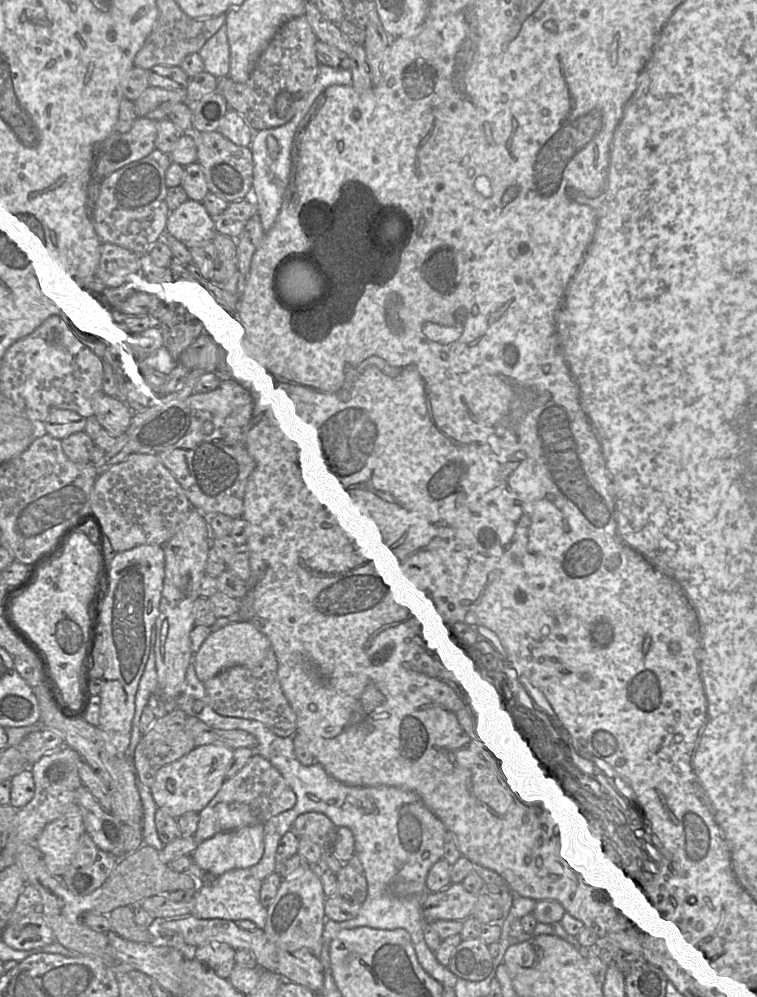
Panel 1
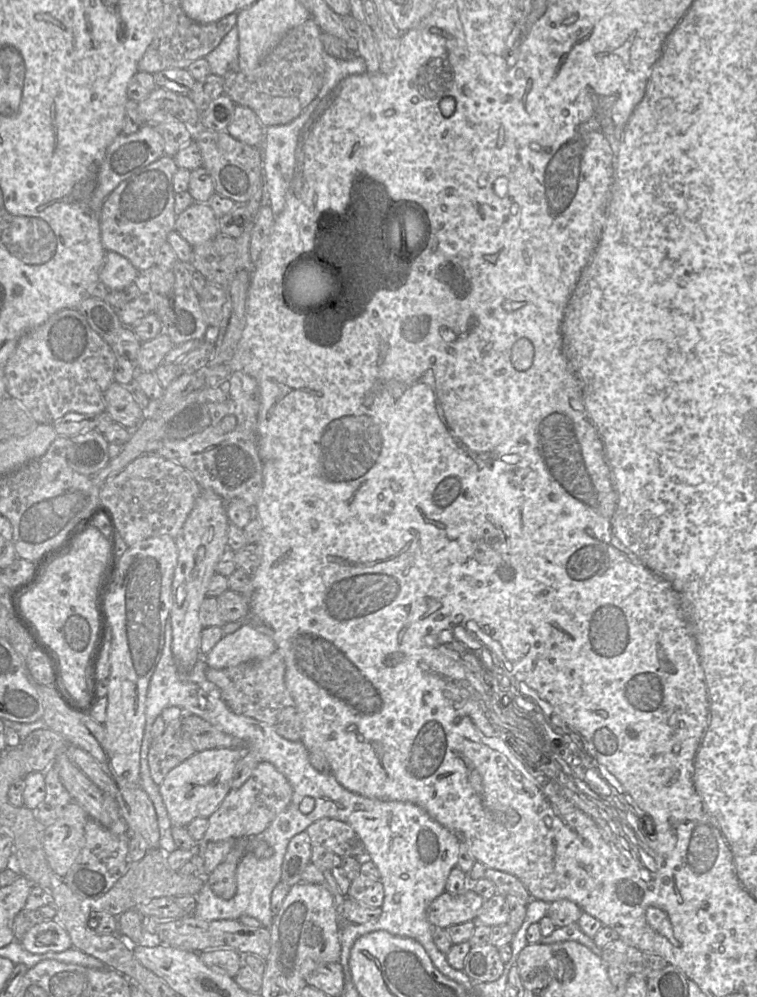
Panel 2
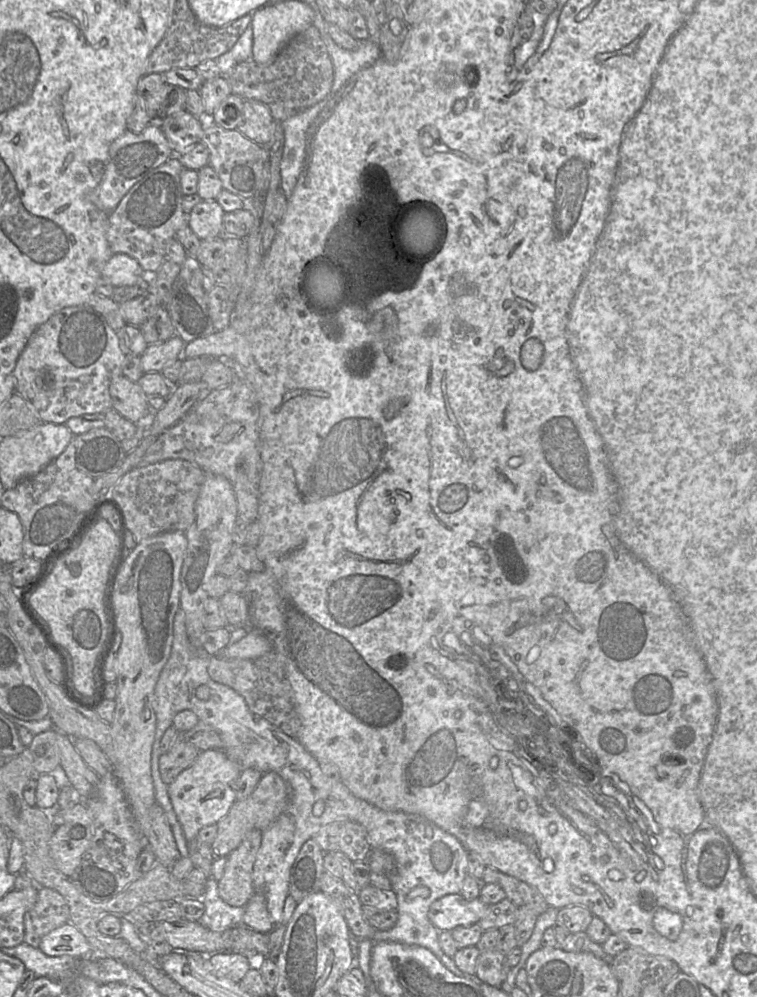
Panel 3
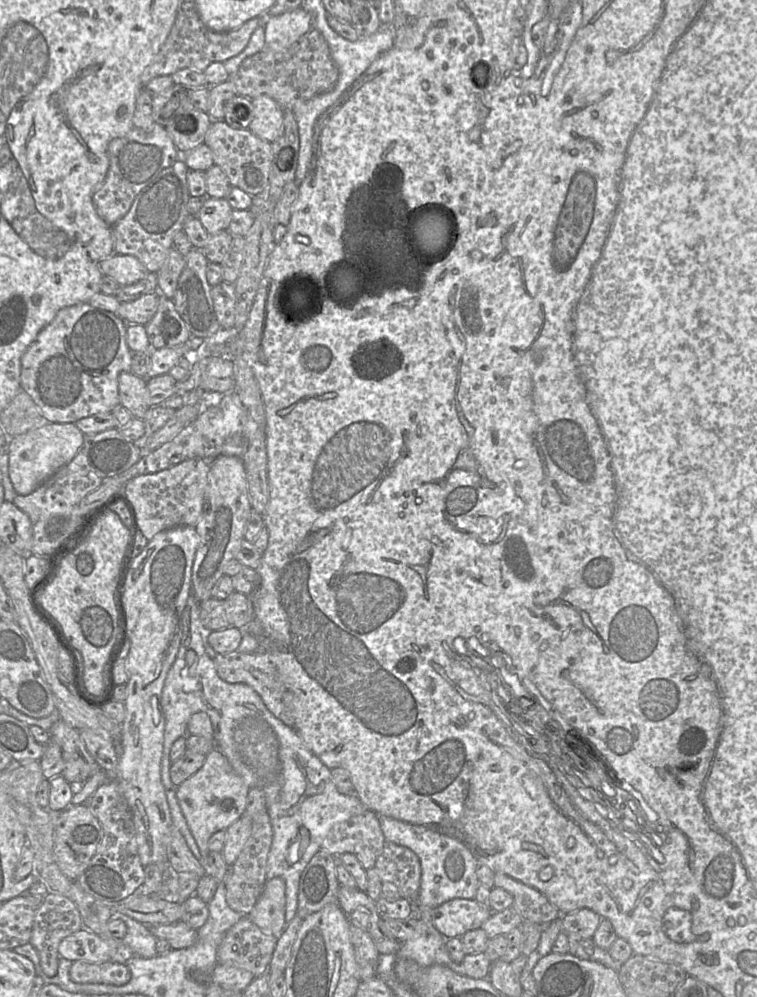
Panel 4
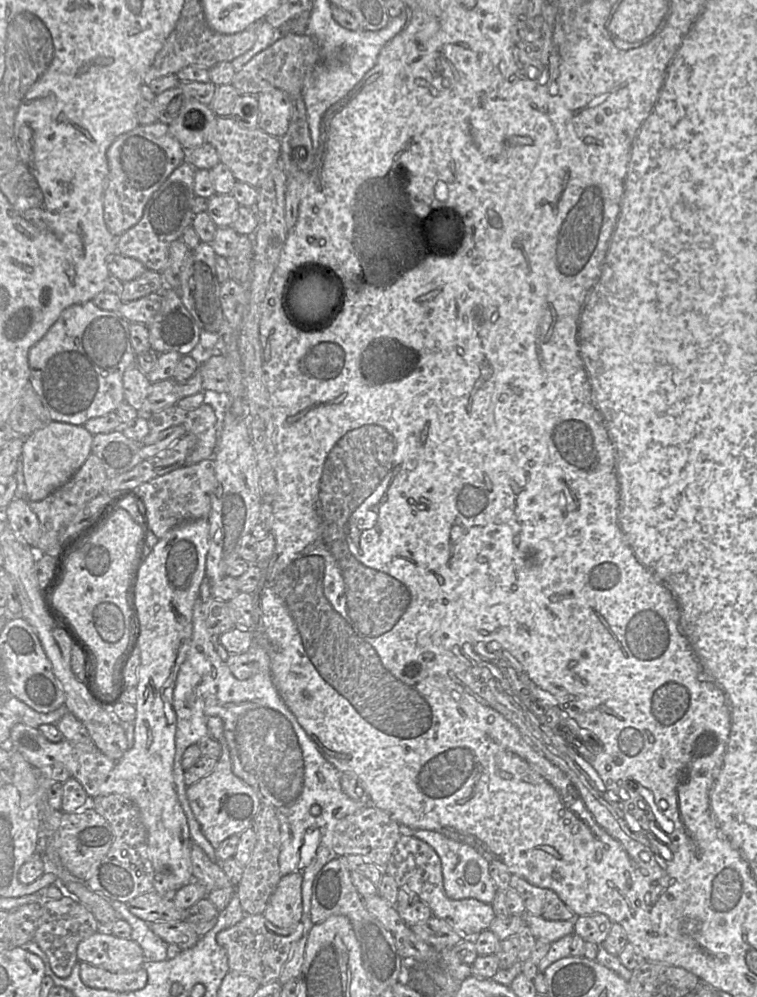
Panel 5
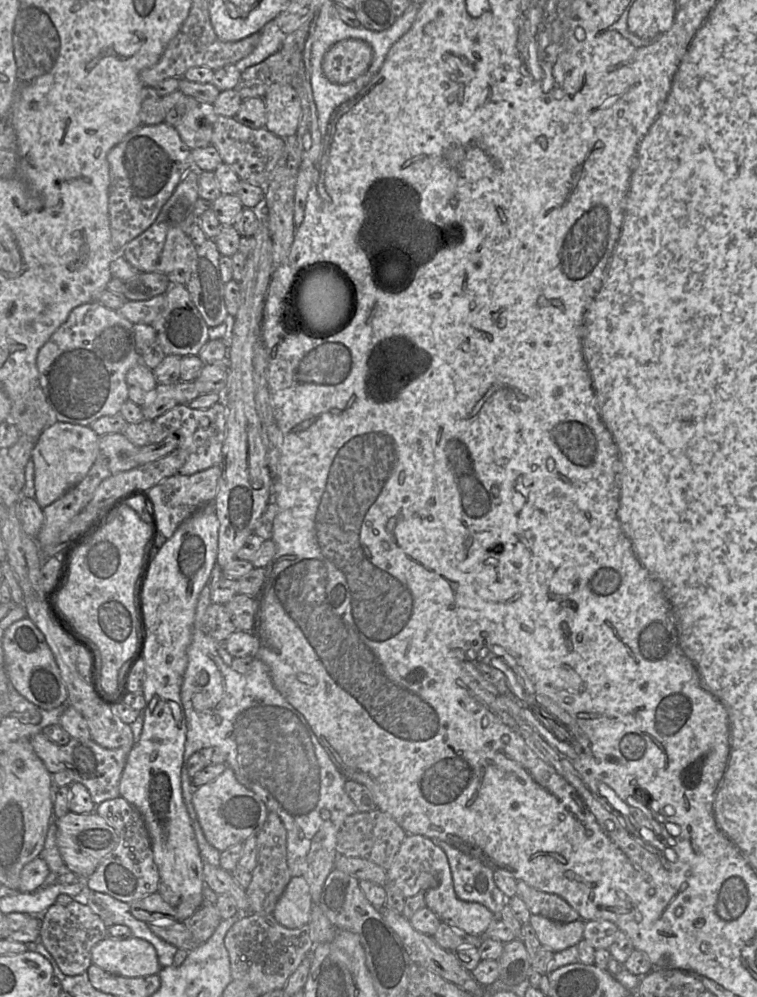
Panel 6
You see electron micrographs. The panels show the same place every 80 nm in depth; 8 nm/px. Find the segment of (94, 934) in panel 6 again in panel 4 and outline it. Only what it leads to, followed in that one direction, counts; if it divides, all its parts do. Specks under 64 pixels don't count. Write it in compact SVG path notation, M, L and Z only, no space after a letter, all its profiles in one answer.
M54 892L42 897L29 943L38 951L44 974L57 974L61 958L60 943L83 928L81 915L73 901Z

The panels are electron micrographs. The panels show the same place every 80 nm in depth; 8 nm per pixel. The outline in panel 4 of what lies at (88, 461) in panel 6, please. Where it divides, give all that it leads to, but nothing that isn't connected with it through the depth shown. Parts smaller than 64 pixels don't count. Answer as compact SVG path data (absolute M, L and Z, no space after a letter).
M44 423L23 434L9 438L6 445L8 474L17 495L28 495L69 463L78 453L84 434L74 423Z

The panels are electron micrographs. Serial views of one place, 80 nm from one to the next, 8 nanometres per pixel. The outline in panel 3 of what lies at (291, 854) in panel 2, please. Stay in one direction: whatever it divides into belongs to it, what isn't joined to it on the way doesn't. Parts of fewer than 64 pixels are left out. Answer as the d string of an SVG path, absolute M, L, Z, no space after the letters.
M307 840L291 868L289 888L290 895L296 903L309 895L322 891L324 867L324 850L315 840Z

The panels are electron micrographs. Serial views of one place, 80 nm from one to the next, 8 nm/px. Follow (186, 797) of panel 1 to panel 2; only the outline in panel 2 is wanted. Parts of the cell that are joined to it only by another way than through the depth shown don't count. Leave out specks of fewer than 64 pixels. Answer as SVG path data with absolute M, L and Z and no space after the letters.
M214 748L196 752L173 768L159 785L159 791L173 825L186 827L196 818L208 819L232 790L231 780L237 762L246 749Z

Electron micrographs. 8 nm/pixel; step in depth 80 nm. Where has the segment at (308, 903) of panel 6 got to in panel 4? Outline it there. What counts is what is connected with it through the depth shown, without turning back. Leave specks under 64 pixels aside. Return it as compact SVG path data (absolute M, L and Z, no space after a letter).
M282 878L267 881L247 917L263 932L279 936L286 926L286 885Z

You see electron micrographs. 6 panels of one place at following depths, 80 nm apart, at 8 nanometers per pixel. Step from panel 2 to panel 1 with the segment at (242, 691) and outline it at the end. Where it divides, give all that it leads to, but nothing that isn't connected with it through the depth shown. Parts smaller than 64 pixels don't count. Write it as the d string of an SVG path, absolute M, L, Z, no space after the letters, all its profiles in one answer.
M272 648L256 667L233 666L207 680L204 685L209 705L217 714L259 721L281 737L292 738L298 732L297 715L280 683L277 656Z

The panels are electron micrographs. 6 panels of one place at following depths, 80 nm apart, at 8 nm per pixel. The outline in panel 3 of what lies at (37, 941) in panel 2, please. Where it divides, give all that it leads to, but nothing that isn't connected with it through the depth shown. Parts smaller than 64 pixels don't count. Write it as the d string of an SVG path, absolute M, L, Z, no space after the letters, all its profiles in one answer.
M71 923L65 924L44 936L38 949L49 956L93 958L94 954L87 938Z

